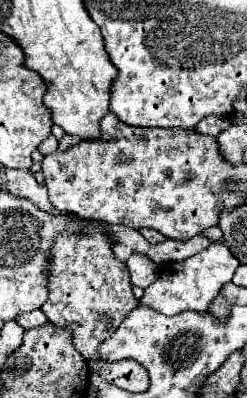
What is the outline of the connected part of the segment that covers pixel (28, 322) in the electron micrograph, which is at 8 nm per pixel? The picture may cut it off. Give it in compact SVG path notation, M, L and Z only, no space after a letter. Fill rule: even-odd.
M38 309L38 311L30 311L30 313L22 313L22 315L18 315L18 319L16 319L16 323L20 325L20 327L24 327L24 329L34 329L34 327L40 327L40 325L44 325L48 319L46 319L46 315Z

